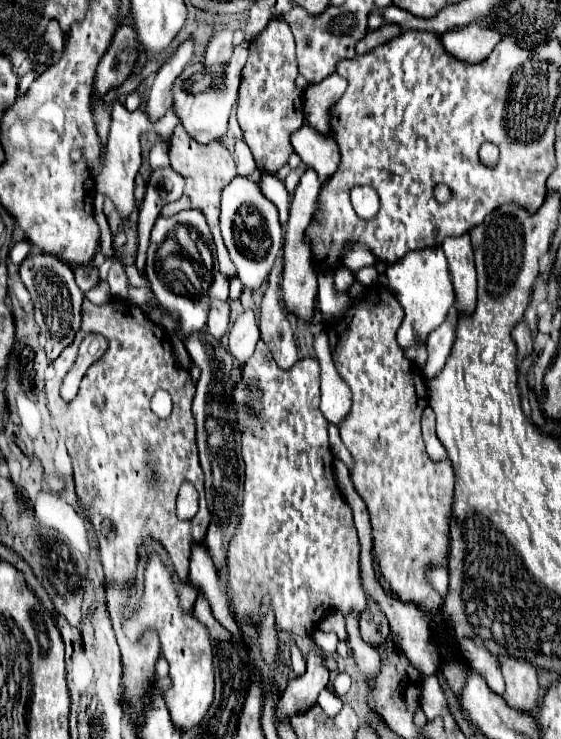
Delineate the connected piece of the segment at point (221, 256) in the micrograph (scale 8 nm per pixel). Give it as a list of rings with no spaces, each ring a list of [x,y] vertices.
[[[176,125],[174,129],[174,135],[170,137],[170,143],[168,143],[168,153],[170,153],[170,165],[174,171],[178,171],[184,179],[186,179],[186,189],[184,189],[184,195],[174,201],[174,203],[168,203],[164,205],[162,209],[162,215],[170,217],[178,211],[184,211],[184,209],[200,209],[204,211],[206,215],[206,221],[210,225],[210,231],[214,235],[214,245],[216,245],[216,259],[218,259],[218,269],[222,271],[222,275],[226,275],[228,279],[236,277],[236,269],[234,269],[234,263],[230,261],[228,257],[228,249],[222,241],[222,235],[220,235],[220,227],[218,227],[218,217],[220,217],[220,193],[222,189],[236,177],[236,165],[234,165],[234,159],[230,155],[230,151],[222,145],[222,143],[208,143],[208,145],[202,145],[198,141],[194,141],[186,129],[182,125]]]

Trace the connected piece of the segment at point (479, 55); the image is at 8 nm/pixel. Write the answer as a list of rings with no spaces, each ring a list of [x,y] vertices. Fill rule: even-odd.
[[[466,25],[442,35],[444,49],[464,63],[480,63],[498,41],[500,35],[494,29],[486,29],[480,25]]]

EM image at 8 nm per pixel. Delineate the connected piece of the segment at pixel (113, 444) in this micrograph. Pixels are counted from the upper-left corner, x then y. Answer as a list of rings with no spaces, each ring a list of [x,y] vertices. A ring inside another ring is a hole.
[[[84,299],[80,331],[74,343],[54,361],[54,377],[46,381],[46,389],[54,389],[48,395],[50,413],[72,459],[78,499],[88,507],[88,517],[94,513],[90,523],[98,537],[106,581],[120,585],[132,581],[144,537],[158,539],[166,547],[174,571],[186,581],[190,547],[194,539],[204,539],[210,511],[204,499],[204,475],[198,461],[196,421],[192,415],[196,387],[190,373],[178,367],[168,333],[148,321],[144,311],[130,301],[94,305]],[[90,331],[104,333],[110,347],[86,371],[78,397],[72,403],[64,403],[58,391],[62,369],[74,365],[78,347]],[[156,389],[166,389],[172,395],[174,409],[168,419],[156,417],[150,409],[150,397]],[[184,481],[190,481],[200,495],[198,513],[188,521],[176,517],[176,495]]]

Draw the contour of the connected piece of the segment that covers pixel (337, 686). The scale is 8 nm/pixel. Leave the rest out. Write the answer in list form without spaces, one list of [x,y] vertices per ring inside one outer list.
[[[338,673],[336,679],[332,682],[334,693],[336,695],[344,695],[350,689],[350,677],[346,673]]]

